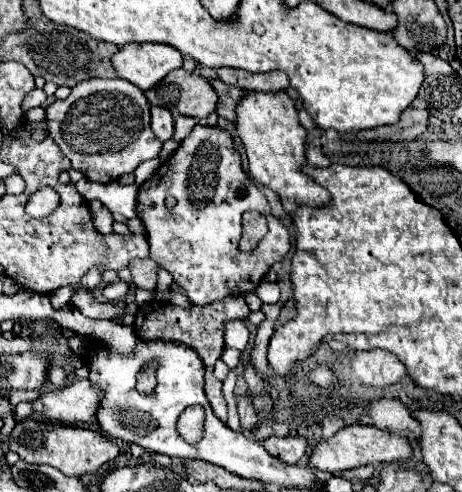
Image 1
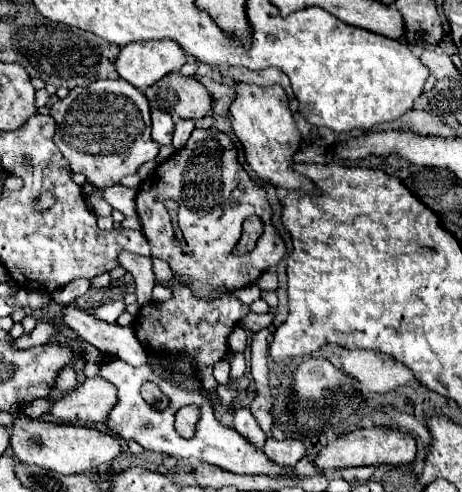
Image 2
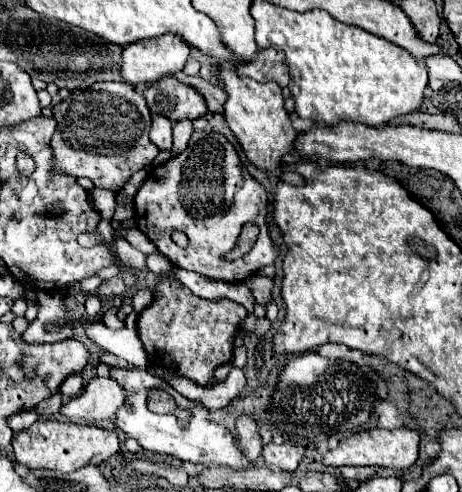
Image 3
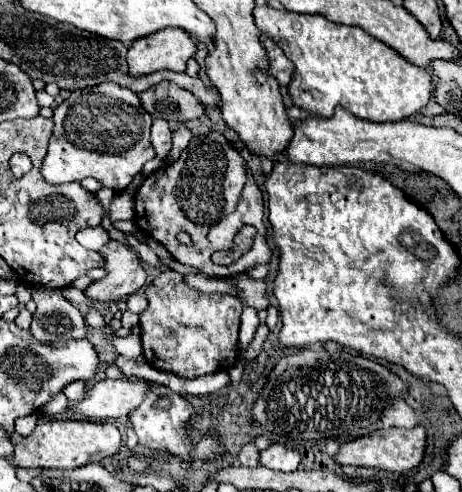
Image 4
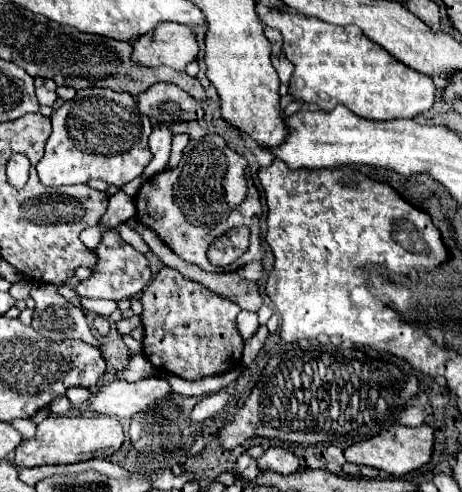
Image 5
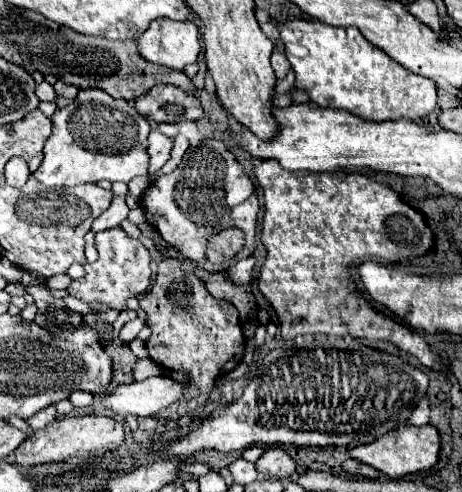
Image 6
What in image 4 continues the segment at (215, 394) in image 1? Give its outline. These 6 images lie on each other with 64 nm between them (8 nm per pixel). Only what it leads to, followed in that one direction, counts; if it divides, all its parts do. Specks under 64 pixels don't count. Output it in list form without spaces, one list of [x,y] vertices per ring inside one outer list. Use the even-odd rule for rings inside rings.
[[[164,270],[146,288],[148,308],[140,314],[144,358],[158,370],[196,378],[230,370],[238,362],[238,326],[242,302],[230,294],[204,294],[186,284],[182,274]]]

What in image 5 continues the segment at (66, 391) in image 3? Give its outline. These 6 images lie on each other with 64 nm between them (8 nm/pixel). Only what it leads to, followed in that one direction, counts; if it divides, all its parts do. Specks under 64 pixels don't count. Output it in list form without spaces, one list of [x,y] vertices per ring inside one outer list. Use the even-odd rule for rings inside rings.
[[[70,388],[68,392],[66,392],[66,398],[74,404],[74,406],[84,406],[88,400],[90,400],[90,390],[86,390],[86,388]]]

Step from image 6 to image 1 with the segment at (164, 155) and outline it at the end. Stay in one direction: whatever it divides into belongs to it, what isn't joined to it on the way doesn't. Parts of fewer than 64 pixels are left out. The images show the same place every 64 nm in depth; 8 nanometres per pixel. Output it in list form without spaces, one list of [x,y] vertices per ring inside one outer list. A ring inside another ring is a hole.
[[[151,106],[151,129],[154,132],[154,136],[160,140],[160,142],[166,142],[172,138],[174,134],[174,118],[172,114],[160,106]]]

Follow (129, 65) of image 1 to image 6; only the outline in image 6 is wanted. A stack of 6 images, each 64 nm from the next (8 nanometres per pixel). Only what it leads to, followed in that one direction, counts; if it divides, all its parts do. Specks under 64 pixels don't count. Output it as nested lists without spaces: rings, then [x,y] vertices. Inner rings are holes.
[[[154,20],[138,38],[138,50],[148,62],[182,70],[186,64],[194,64],[202,50],[198,26],[190,20]]]

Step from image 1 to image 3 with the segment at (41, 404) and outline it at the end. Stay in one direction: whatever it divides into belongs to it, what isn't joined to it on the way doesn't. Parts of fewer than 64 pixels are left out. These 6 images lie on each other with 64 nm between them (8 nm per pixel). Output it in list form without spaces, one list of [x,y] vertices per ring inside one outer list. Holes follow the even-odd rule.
[[[94,378],[80,396],[70,398],[62,404],[60,414],[64,414],[70,420],[80,420],[86,424],[102,424],[104,420],[116,418],[116,412],[126,402],[126,394],[128,392],[124,392],[124,388],[116,384],[116,380]]]

